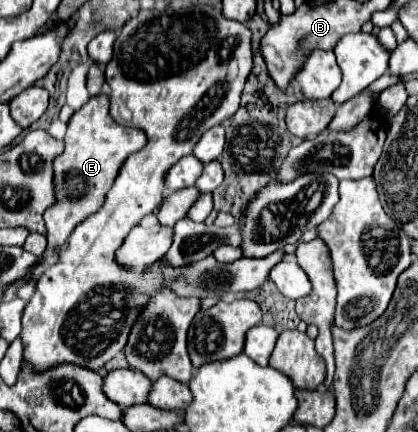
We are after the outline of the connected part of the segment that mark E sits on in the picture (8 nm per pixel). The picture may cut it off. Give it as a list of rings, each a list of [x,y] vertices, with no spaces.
[[[99,93],[91,97],[79,111],[73,113],[67,125],[65,151],[53,159],[53,185],[55,185],[55,205],[51,205],[43,219],[47,227],[47,253],[59,251],[73,229],[89,215],[101,209],[107,191],[117,177],[117,171],[127,155],[143,149],[147,137],[141,129],[121,127],[109,115],[109,95]]]

